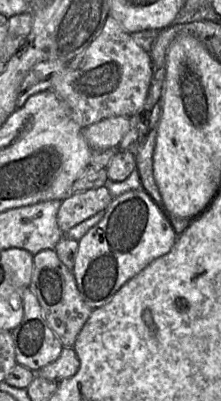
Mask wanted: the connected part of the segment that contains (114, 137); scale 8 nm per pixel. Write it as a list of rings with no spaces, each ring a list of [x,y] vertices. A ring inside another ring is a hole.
[[[125,116],[110,117],[84,129],[84,137],[91,149],[118,148],[132,126],[132,119]]]

